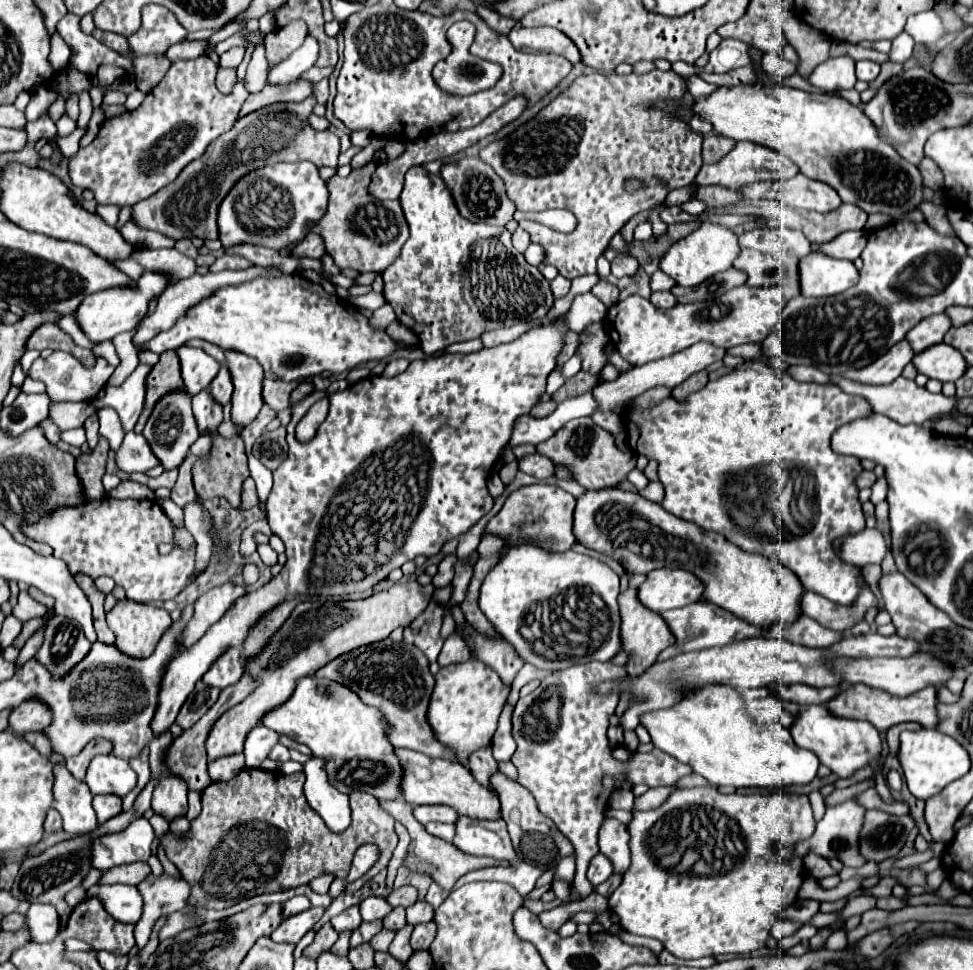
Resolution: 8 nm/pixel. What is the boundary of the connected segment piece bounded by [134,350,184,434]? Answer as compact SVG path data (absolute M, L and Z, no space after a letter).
M168 350L160 356L160 362L152 368L150 376L148 376L148 390L146 390L146 402L144 402L144 412L140 414L134 432L142 434L146 420L150 418L156 402L160 398L164 398L164 394L168 392L176 392L176 390L184 390L182 384L182 376L180 376L180 362L176 358L174 350Z

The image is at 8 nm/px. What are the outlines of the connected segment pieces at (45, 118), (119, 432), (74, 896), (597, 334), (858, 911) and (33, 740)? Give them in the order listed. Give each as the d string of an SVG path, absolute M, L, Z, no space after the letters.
M42 114L36 122L28 122L26 124L26 132L28 132L28 140L40 140L46 138L50 144L54 144L54 136L56 136L56 126L54 120L48 114Z
M102 408L98 410L98 418L100 418L100 434L108 440L110 448L112 450L118 450L118 446L122 444L122 438L124 438L124 428L120 426L120 420L118 420L118 414L110 408Z
M82 886L70 890L70 892L64 896L64 900L66 900L66 904L68 904L70 908L76 908L80 902L84 902L84 898L86 898L86 890L84 890Z
M594 322L594 324L586 326L584 332L580 332L580 344L576 348L576 354L582 360L582 370L598 376L598 372L606 364L604 346L608 344L608 340L610 338L608 338L602 322Z
M856 896L856 898L850 898L848 904L842 910L838 910L838 914L842 920L848 920L852 916L862 916L866 910L874 908L874 904L876 904L874 896Z
M28 732L28 734L24 734L24 738L26 738L36 750L40 750L42 756L50 756L52 744L48 742L48 736L46 736L44 732Z

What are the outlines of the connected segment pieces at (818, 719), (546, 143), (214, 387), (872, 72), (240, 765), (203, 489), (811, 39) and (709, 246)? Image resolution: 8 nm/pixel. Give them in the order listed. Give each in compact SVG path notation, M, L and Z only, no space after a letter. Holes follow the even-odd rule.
M810 706L806 712L802 712L790 732L798 746L812 750L838 778L854 776L854 772L870 766L870 762L882 756L882 738L870 722L834 718L824 706Z
M654 70L654 72L642 74L642 76L638 76L638 74L628 74L628 76L610 74L610 76L602 76L602 74L598 74L598 72L592 72L592 74L588 74L588 76L576 78L576 80L570 84L570 88L566 88L564 92L560 92L554 100L550 100L548 106L544 106L544 108L542 108L534 118L530 118L528 122L524 122L522 126L518 126L512 134L508 134L506 138L500 138L500 140L496 140L496 142L490 142L488 146L484 146L484 148L480 150L480 158L482 158L486 164L490 164L490 166L494 168L494 172L504 180L508 198L516 204L516 208L518 208L520 212L542 212L542 210L548 210L548 208L566 208L566 210L574 212L574 216L578 218L578 226L576 226L576 230L570 232L570 234L554 232L554 230L550 230L550 228L546 228L546 226L538 224L538 222L532 222L532 220L520 220L520 226L530 234L530 242L540 244L540 246L544 248L544 252L546 252L544 266L546 266L546 264L552 264L552 266L560 272L560 276L564 276L564 278L568 278L568 280L572 280L572 278L576 278L576 276L582 276L582 274L596 274L596 260L598 260L598 256L608 248L610 238L612 238L616 232L620 232L620 228L622 228L634 214L638 214L638 212L642 212L642 210L648 210L648 208L654 206L654 204L662 204L662 202L666 200L666 194L668 194L670 190L674 190L674 188L684 188L684 186L688 186L688 184L694 182L694 176L698 174L698 170L700 170L700 166L702 166L702 134L694 134L694 132L690 130L690 126L684 124L684 122L678 120L678 118L672 118L672 116L668 116L668 114L664 114L664 112L658 112L658 110L650 110L650 102L654 102L654 100L664 100L664 98L668 98L668 100L680 100L680 98L684 96L684 92L686 92L686 82L684 82L676 72L672 72L672 70L670 70L670 72ZM630 178L640 180L640 182L642 182L642 188L638 188L638 190L634 190L634 192L626 190L626 180L630 180Z
M222 366L220 374L216 374L216 378L210 382L210 392L212 392L212 396L214 396L216 402L226 404L232 398L232 390L234 390L234 386L232 386L230 370L226 366Z
M860 60L860 62L856 62L856 76L858 76L858 80L872 82L872 80L876 80L878 74L880 74L880 64L870 62L870 60Z
M232 754L232 756L224 756L218 758L216 762L212 762L208 766L208 774L212 782L220 782L220 780L230 780L234 778L234 772L244 770L244 754Z
M208 434L212 436L212 448L206 458L198 458L192 468L194 476L194 488L202 500L222 496L226 498L234 508L240 504L240 492L242 492L242 482L250 476L248 474L248 464L246 464L246 452L244 452L244 442L238 436L236 438L224 438L220 434Z
M790 18L784 26L784 32L786 32L788 42L798 52L796 74L800 74L802 78L808 78L818 64L822 64L824 60L830 58L828 50L830 50L832 40L828 38L828 34L822 34L820 30L814 30L812 26L804 24L798 18Z
M706 222L700 228L696 228L692 234L674 242L668 248L668 252L660 260L660 270L664 274L668 274L670 278L674 278L674 282L678 286L698 286L700 282L708 280L710 276L714 276L722 270L728 270L738 254L740 254L738 236L726 226Z

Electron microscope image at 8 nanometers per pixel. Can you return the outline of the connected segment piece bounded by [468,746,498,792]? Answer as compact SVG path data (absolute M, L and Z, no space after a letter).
M490 746L484 748L484 750L478 750L478 752L474 752L474 754L470 756L468 768L470 768L470 772L474 774L474 778L476 778L484 788L496 792L494 786L490 784L490 776L498 772L498 762L494 760Z

